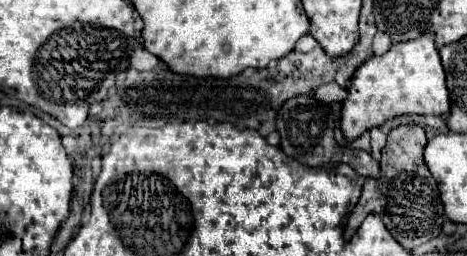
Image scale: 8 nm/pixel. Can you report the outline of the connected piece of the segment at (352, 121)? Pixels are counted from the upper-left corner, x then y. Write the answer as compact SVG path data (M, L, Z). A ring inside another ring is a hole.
M433 32L421 34L417 40L393 44L383 56L371 56L363 62L349 88L341 112L341 130L351 142L365 130L381 126L385 120L401 114L447 114L451 110L445 70L439 60Z

